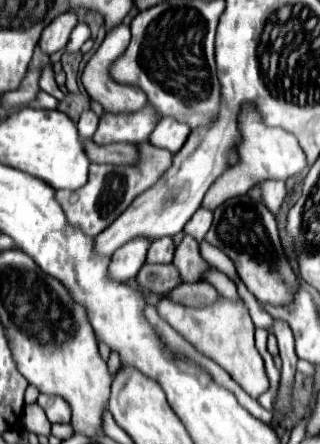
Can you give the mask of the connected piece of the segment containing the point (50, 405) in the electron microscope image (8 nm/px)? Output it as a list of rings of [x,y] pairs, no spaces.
[[[40,394],[36,404],[46,412],[46,418],[56,424],[56,422],[62,422],[62,424],[68,424],[70,422],[70,410],[68,410],[68,404],[62,400],[62,398],[56,398],[56,396],[46,396],[46,394]]]

